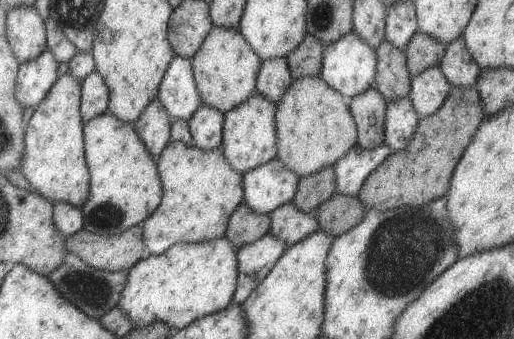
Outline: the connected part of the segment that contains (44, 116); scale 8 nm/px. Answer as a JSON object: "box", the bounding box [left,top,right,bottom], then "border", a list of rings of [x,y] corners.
{"box":[20,72,90,207],"border":[[[69,72],[56,80],[49,93],[36,105],[27,123],[24,135],[26,154],[20,167],[33,191],[53,203],[69,202],[79,207],[89,199],[90,194],[90,171],[84,154],[84,121],[80,112],[81,96],[81,82]]]}

